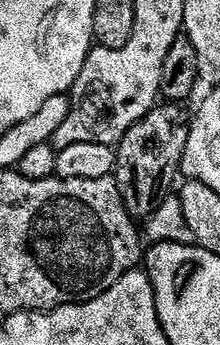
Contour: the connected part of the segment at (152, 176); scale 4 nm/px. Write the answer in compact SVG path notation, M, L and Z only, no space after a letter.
M177 103L157 105L117 145L114 177L132 218L147 220L169 195L176 176L179 177L192 123L191 115L184 109Z

